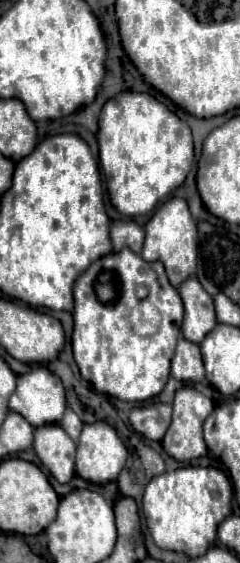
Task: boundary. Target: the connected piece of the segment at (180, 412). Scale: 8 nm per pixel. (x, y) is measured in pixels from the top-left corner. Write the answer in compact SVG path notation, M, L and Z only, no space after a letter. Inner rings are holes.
M185 385L175 393L173 421L163 437L163 449L175 461L191 461L207 453L203 423L213 407L213 401L191 385Z

